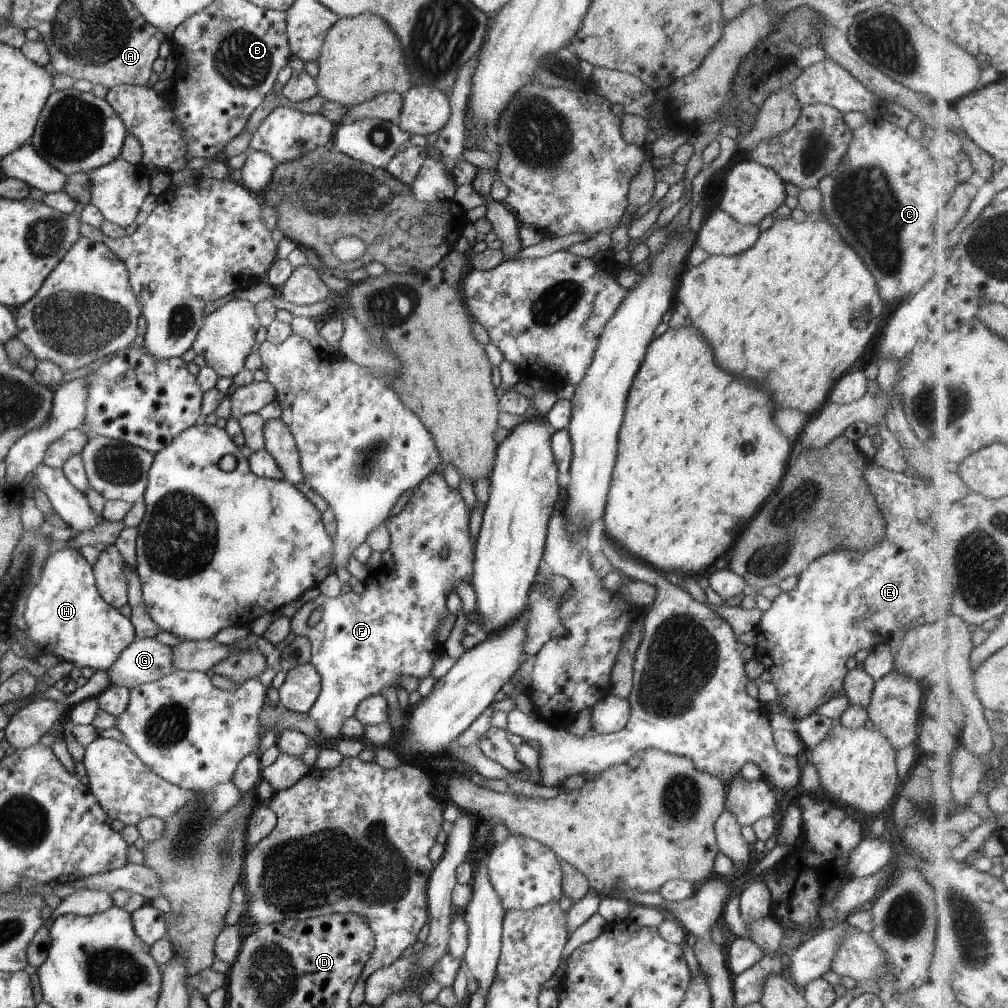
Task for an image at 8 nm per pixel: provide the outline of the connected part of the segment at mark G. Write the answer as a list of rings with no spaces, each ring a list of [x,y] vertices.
[[[153,636],[133,639],[106,670],[111,685],[128,689],[147,682],[156,683],[173,671],[170,646],[159,644]]]

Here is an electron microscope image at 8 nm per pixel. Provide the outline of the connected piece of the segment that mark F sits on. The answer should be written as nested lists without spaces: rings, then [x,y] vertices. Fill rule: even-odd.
[[[442,472],[429,473],[421,482],[413,487],[412,493],[410,494],[403,509],[398,514],[385,521],[385,528],[387,528],[389,538],[391,539],[389,546],[393,555],[393,568],[385,568],[382,564],[379,568],[372,572],[363,582],[364,588],[361,594],[356,595],[354,592],[349,591],[347,593],[339,593],[338,596],[329,598],[319,593],[318,596],[312,600],[303,603],[301,608],[299,608],[290,617],[290,633],[308,638],[308,641],[310,642],[310,663],[313,665],[313,668],[315,668],[320,678],[321,690],[319,691],[315,702],[313,702],[311,708],[307,712],[309,714],[309,718],[315,722],[319,736],[323,738],[323,741],[321,741],[319,745],[332,745],[340,736],[342,736],[341,730],[343,722],[345,722],[345,720],[354,713],[355,707],[359,704],[359,702],[361,702],[361,700],[363,700],[363,698],[367,698],[367,696],[371,696],[372,694],[381,694],[381,688],[396,688],[396,690],[399,690],[400,686],[398,684],[398,680],[401,676],[408,676],[417,679],[429,676],[433,662],[435,662],[435,660],[439,658],[439,655],[442,654],[441,648],[443,642],[439,644],[439,642],[435,640],[435,630],[437,630],[437,626],[439,626],[439,620],[448,613],[445,608],[446,596],[453,590],[453,584],[455,584],[455,582],[471,584],[471,574],[473,574],[473,553],[475,552],[475,546],[470,534],[468,533],[467,522],[469,522],[469,513],[469,506],[465,504],[465,500],[463,500],[463,496],[461,496],[461,492],[459,492],[457,488],[452,490],[447,486],[447,484],[445,484]],[[442,548],[447,548],[447,550],[449,550],[445,559],[439,556],[439,551]],[[315,608],[319,608],[319,612],[321,612],[321,614],[319,614],[319,620],[317,620],[313,626],[309,626],[309,624],[307,624],[307,618],[309,618],[309,614],[311,614]]]

